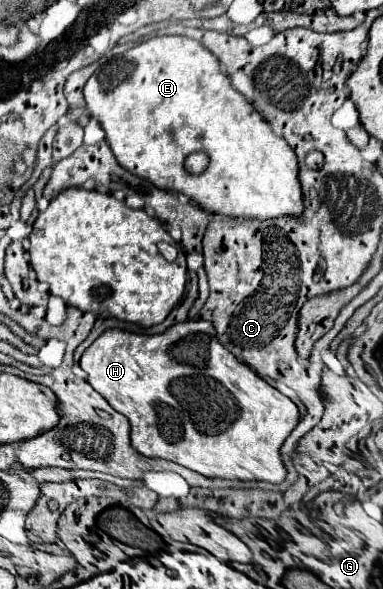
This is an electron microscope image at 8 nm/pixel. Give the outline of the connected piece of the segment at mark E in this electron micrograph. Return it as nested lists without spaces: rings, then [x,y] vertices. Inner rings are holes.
[[[156,36],[124,54],[114,56],[90,76],[84,86],[86,108],[106,132],[110,150],[118,164],[128,172],[150,180],[162,190],[186,194],[206,212],[248,218],[296,216],[302,212],[302,188],[298,182],[298,162],[294,150],[284,138],[276,136],[270,124],[252,110],[252,104],[230,86],[230,80],[220,72],[220,64],[212,52],[200,42],[184,36]],[[196,150],[206,150],[212,156],[212,166],[200,176],[184,172],[184,156]]]

